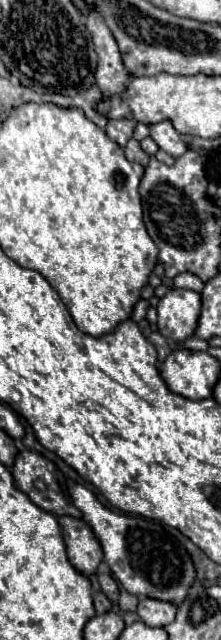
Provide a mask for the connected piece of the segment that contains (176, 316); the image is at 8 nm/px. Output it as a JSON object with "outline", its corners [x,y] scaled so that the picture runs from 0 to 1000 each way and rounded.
{"outline":[[[765,452],[710,477],[710,511],[738,527],[810,536],[882,520],[910,486],[910,461],[864,452]]]}

